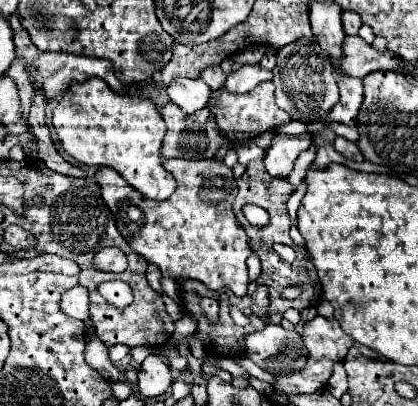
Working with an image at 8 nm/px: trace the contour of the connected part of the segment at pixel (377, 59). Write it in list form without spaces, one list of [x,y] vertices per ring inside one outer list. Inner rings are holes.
[[[347,35],[343,39],[341,49],[343,49],[343,55],[341,55],[341,61],[335,65],[335,69],[349,77],[363,79],[373,71],[397,71],[397,65],[401,63],[401,59],[391,55],[391,51],[379,53],[371,45],[367,45],[361,37]]]

